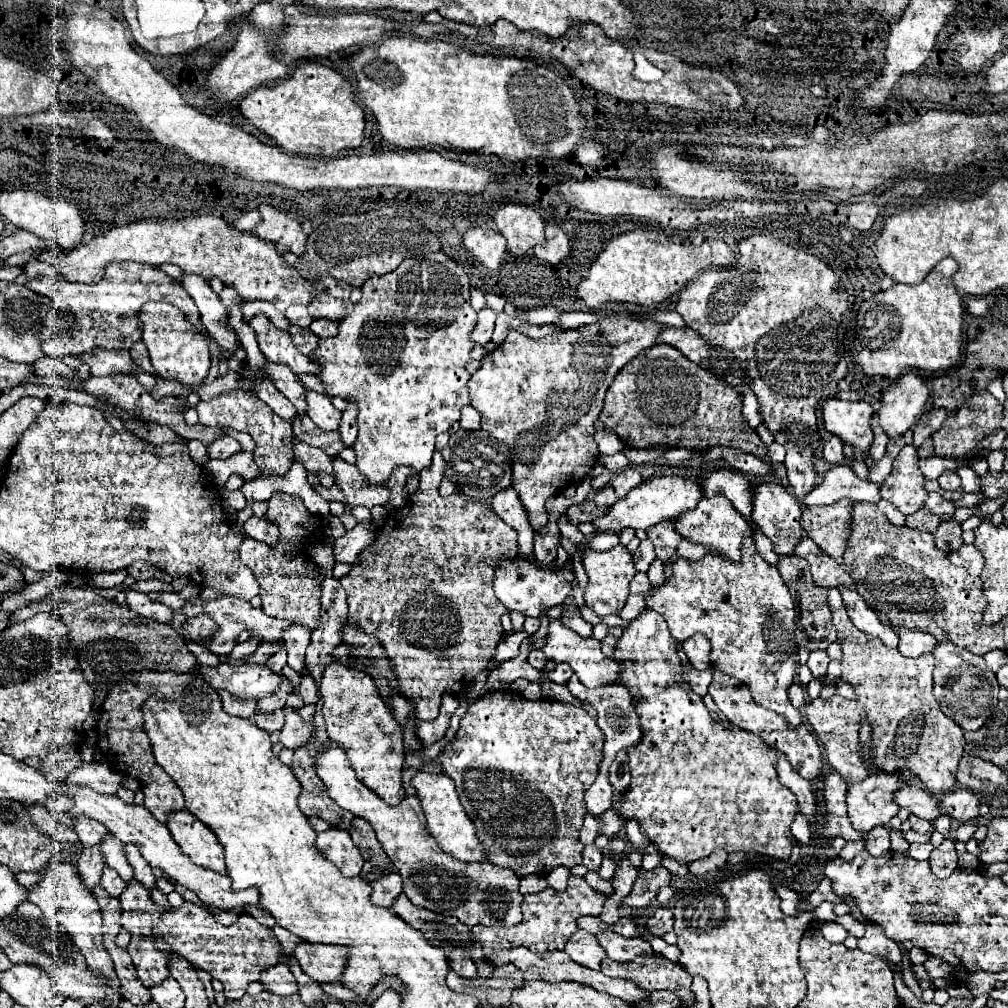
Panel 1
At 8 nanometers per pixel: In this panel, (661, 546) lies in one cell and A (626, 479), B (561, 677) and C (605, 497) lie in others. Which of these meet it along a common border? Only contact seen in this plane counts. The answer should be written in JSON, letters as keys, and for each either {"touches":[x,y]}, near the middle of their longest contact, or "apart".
{"A":"apart","B":"apart","C":"apart"}

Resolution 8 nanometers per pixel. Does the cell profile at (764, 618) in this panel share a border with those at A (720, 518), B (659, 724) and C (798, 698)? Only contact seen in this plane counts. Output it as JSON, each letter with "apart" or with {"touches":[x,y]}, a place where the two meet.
{"A":{"touches":[732,560]},"B":{"touches":[666,623]},"C":{"touches":[790,699]}}

